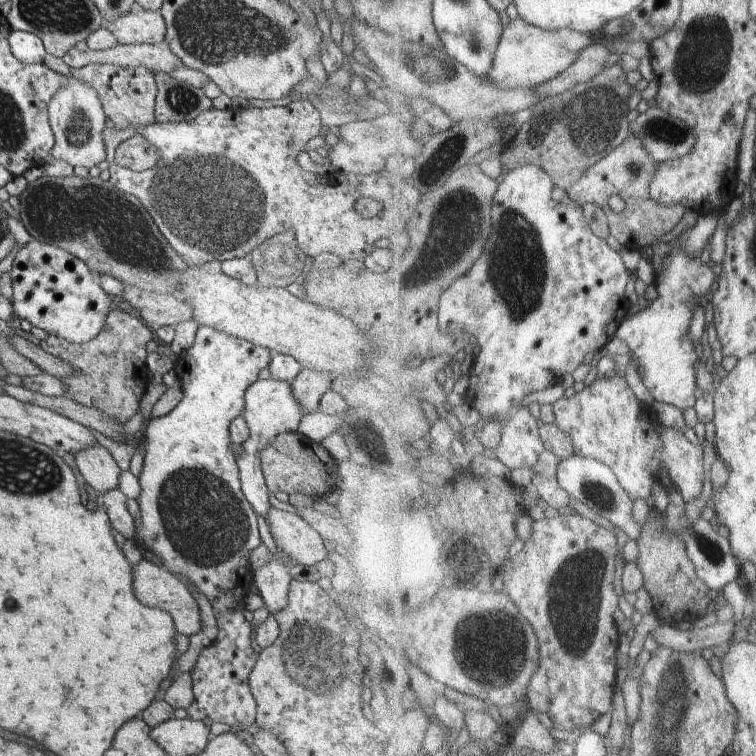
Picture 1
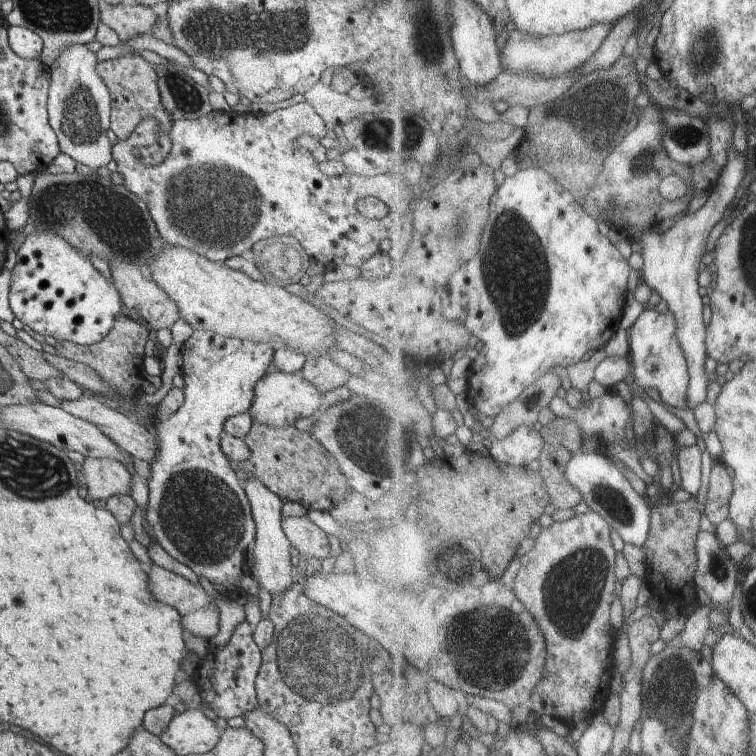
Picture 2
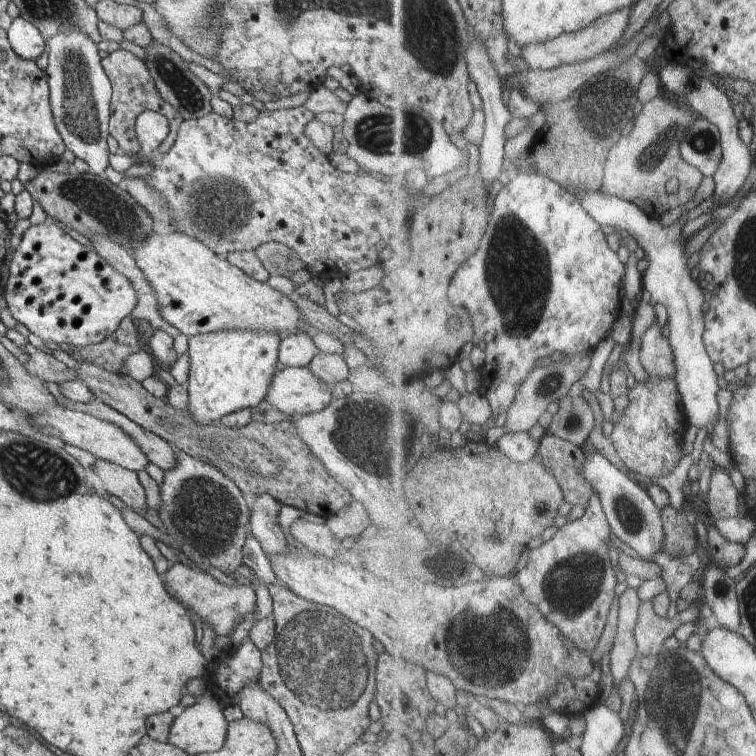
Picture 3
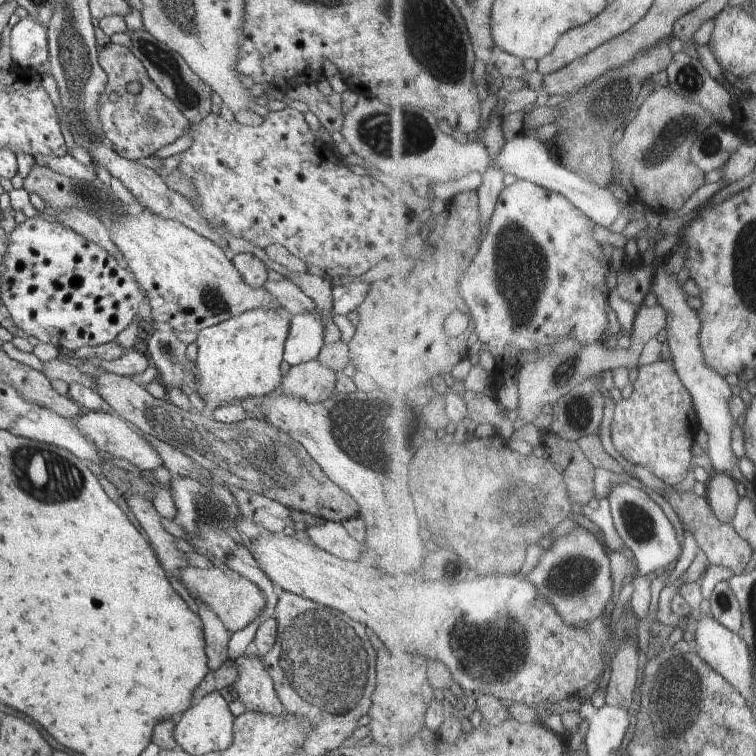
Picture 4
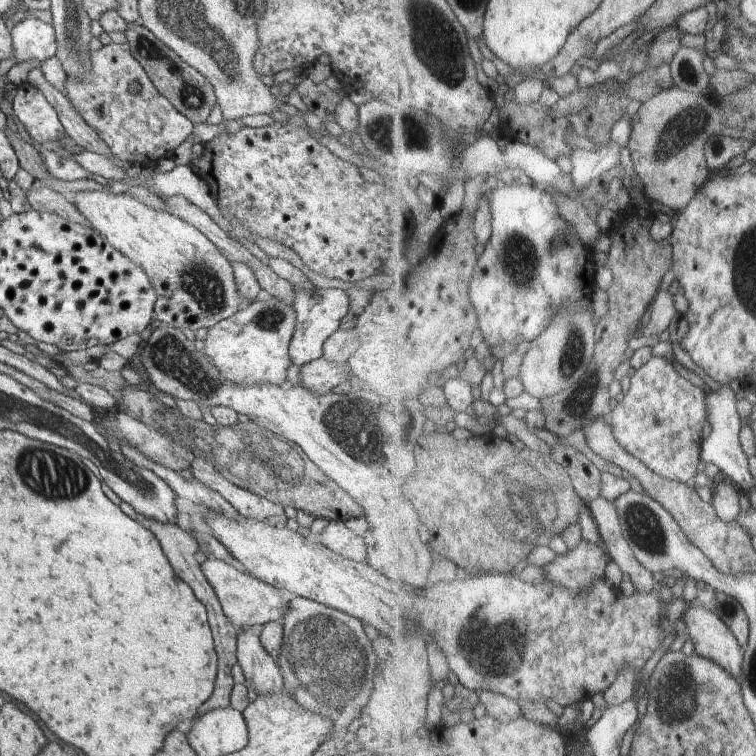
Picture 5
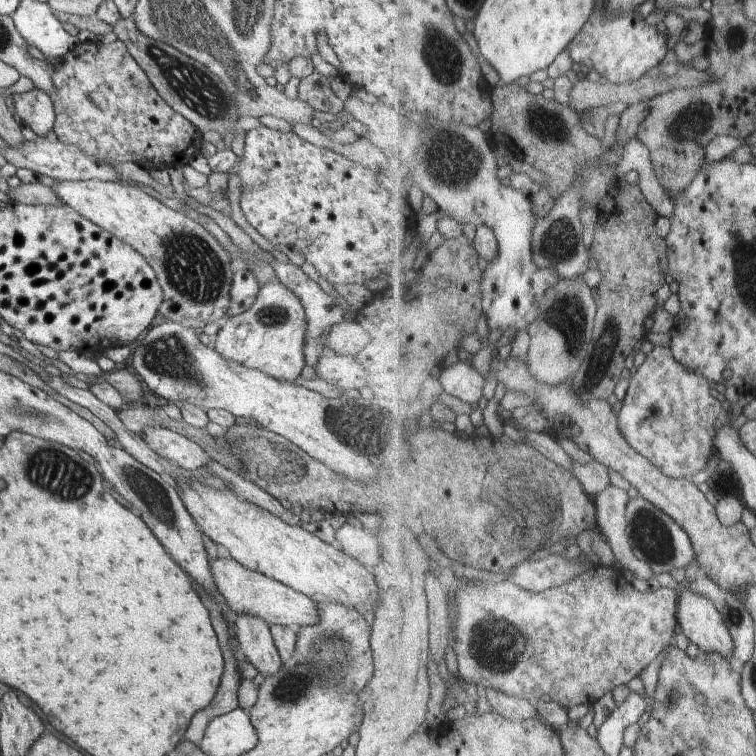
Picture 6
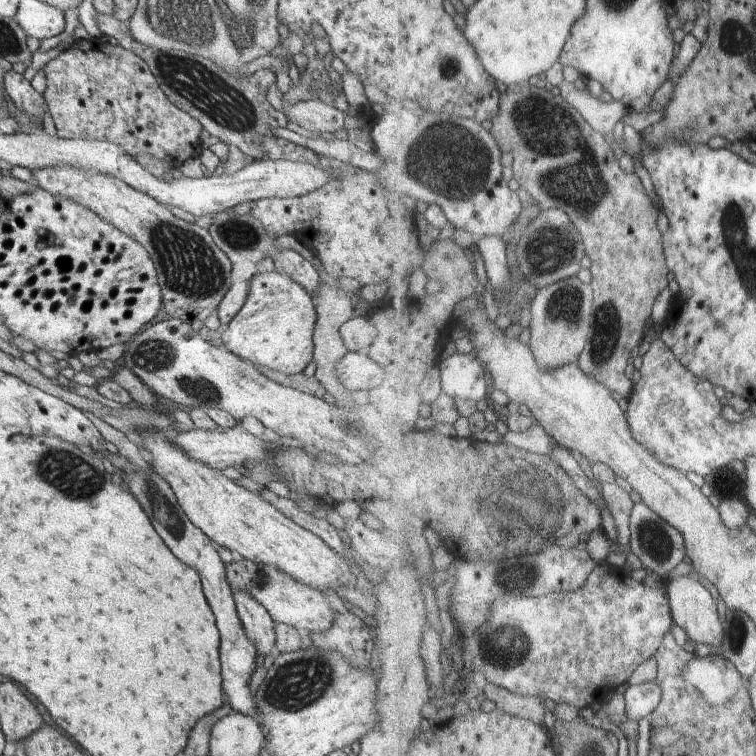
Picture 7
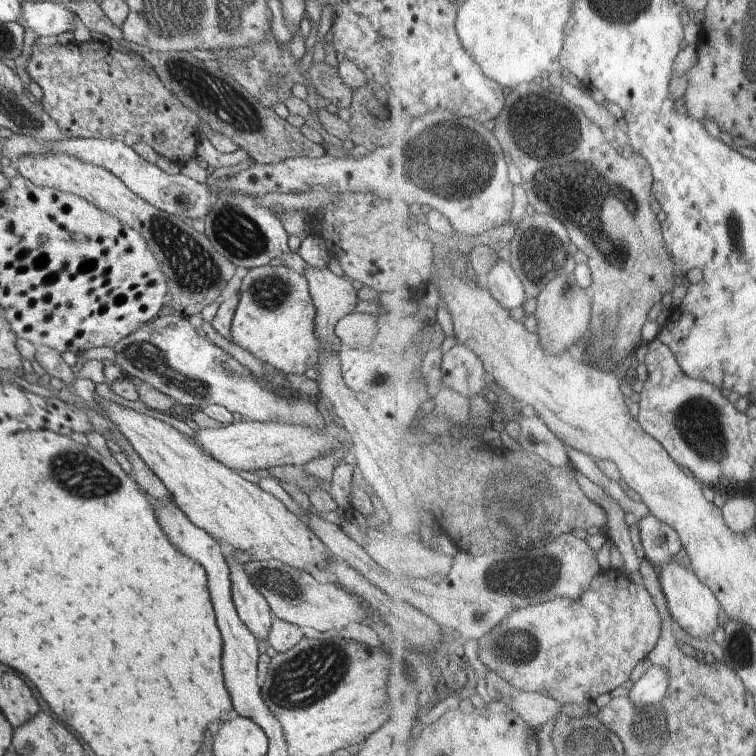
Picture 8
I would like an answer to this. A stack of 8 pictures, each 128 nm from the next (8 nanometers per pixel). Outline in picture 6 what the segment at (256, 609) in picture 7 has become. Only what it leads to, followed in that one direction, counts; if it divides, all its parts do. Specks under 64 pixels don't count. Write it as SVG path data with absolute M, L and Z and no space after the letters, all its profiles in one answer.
M239 614L233 619L235 637L245 660L257 669L258 674L274 676L282 668L283 660L274 646L270 625L250 614Z

